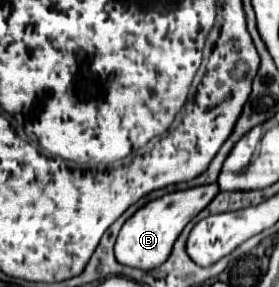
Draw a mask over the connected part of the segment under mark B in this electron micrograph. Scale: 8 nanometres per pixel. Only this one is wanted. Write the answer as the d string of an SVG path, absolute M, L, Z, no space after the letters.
M213 182L209 186L195 186L187 190L177 190L171 194L165 194L157 200L147 202L143 208L139 208L121 228L117 242L115 242L115 258L119 264L139 268L139 270L153 270L161 266L171 250L183 228L203 210L209 206L209 202L219 194L219 186Z

